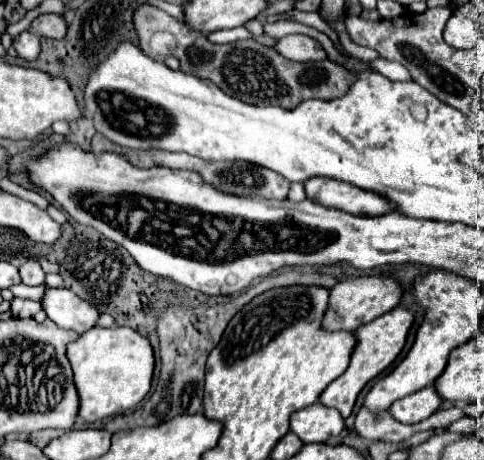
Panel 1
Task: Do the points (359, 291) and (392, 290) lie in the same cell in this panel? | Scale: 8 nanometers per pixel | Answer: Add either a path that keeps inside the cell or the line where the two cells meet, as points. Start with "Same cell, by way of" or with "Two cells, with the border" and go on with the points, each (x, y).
Same cell, by way of (376, 292)

